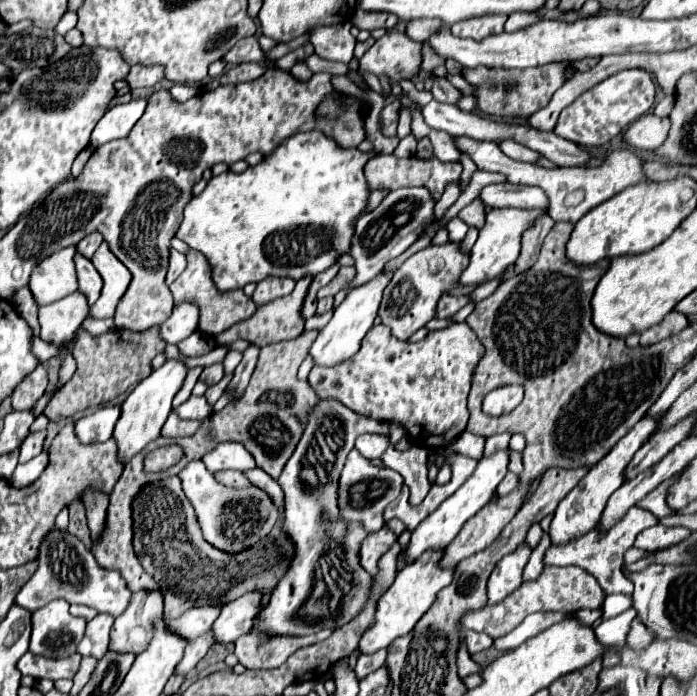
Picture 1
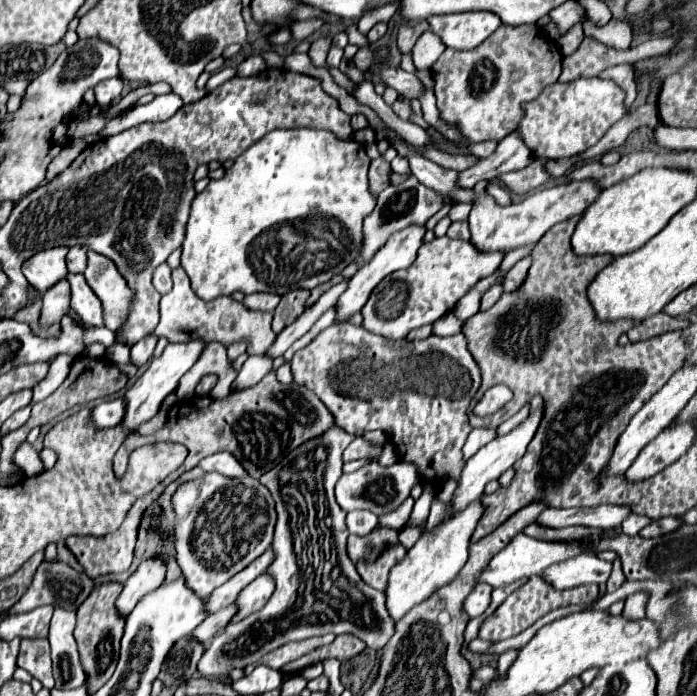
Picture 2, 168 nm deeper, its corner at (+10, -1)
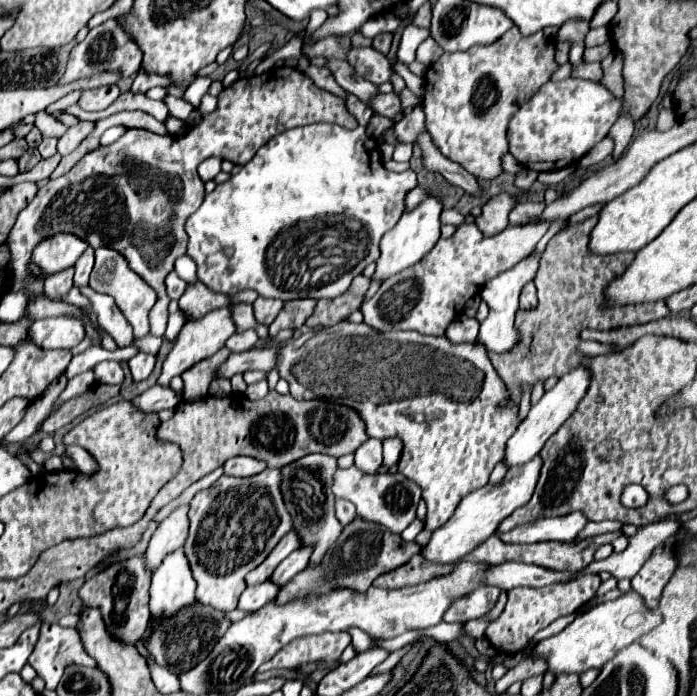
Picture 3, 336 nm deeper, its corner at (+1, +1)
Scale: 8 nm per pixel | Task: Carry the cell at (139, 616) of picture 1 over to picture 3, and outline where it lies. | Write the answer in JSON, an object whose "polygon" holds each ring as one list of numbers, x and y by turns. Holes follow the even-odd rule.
{"polygon":[[179,506,163,522,159,522,155,534,151,536,149,548,145,552,145,564,151,570,155,570,169,552,173,552,175,548,181,548,185,544,187,530,189,530,187,510,189,510,189,506]]}

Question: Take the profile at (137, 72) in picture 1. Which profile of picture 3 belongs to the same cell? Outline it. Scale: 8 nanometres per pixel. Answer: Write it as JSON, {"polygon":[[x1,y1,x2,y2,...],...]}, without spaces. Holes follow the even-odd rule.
{"polygon":[[103,86,103,88,95,88,95,90,85,90,77,104,87,112,105,110,119,94,121,92,117,86]]}

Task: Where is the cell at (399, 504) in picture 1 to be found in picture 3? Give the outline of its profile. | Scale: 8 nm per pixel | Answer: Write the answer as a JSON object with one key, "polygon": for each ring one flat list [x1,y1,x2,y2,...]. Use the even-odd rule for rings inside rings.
{"polygon":[[335,498,335,512,337,512,337,520,341,520,341,524,349,524,357,516,353,504,349,504,343,498]]}

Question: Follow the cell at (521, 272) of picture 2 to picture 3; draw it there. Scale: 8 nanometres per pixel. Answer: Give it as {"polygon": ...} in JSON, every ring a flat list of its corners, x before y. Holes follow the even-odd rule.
{"polygon":[[529,282,523,292,521,292,521,298,519,298,519,308,521,310,527,310,527,308,535,308,537,306,537,290,535,290,535,284]]}

